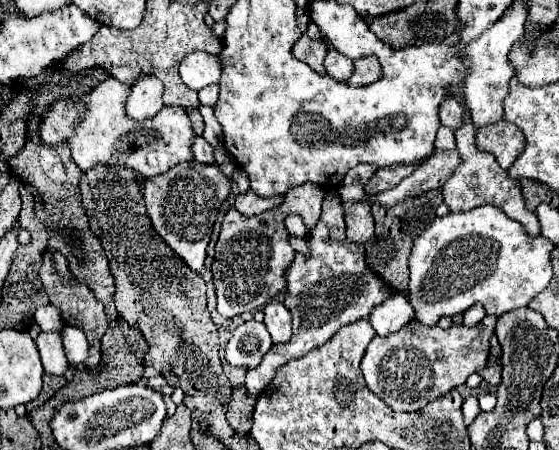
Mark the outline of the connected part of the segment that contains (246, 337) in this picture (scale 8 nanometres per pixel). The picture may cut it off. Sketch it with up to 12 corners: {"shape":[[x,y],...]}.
{"shape":[[257,321],[241,323],[225,347],[231,367],[257,367],[271,347]]}

